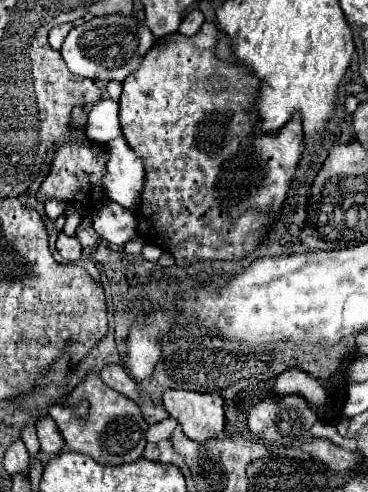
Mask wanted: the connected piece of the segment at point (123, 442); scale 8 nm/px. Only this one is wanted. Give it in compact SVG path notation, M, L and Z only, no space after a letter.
M88 375L72 393L70 403L76 403L78 399L90 401L90 415L86 421L72 415L70 407L52 405L48 415L56 421L66 445L70 451L84 453L92 457L100 465L122 465L122 463L134 463L142 457L146 447L146 431L148 423L144 423L144 417L140 415L140 409L136 409L136 403L130 403L124 395L110 389L100 377Z

